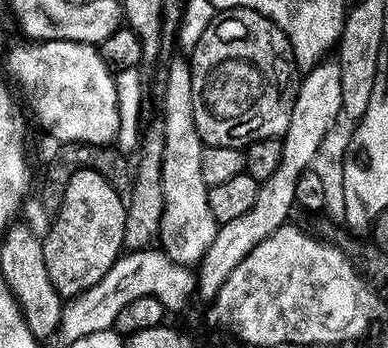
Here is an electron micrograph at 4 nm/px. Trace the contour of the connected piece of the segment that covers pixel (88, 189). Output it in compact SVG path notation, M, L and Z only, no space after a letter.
M80 168L73 173L63 185L61 203L56 209L57 217L49 228L49 233L44 233L43 258L47 258L47 274L51 274L51 282L57 287L57 291L65 298L76 298L87 290L91 290L111 270L111 266L120 260L125 248L125 227L127 226L127 214L129 213L126 201L121 200L118 189L103 174L99 174L90 168Z

